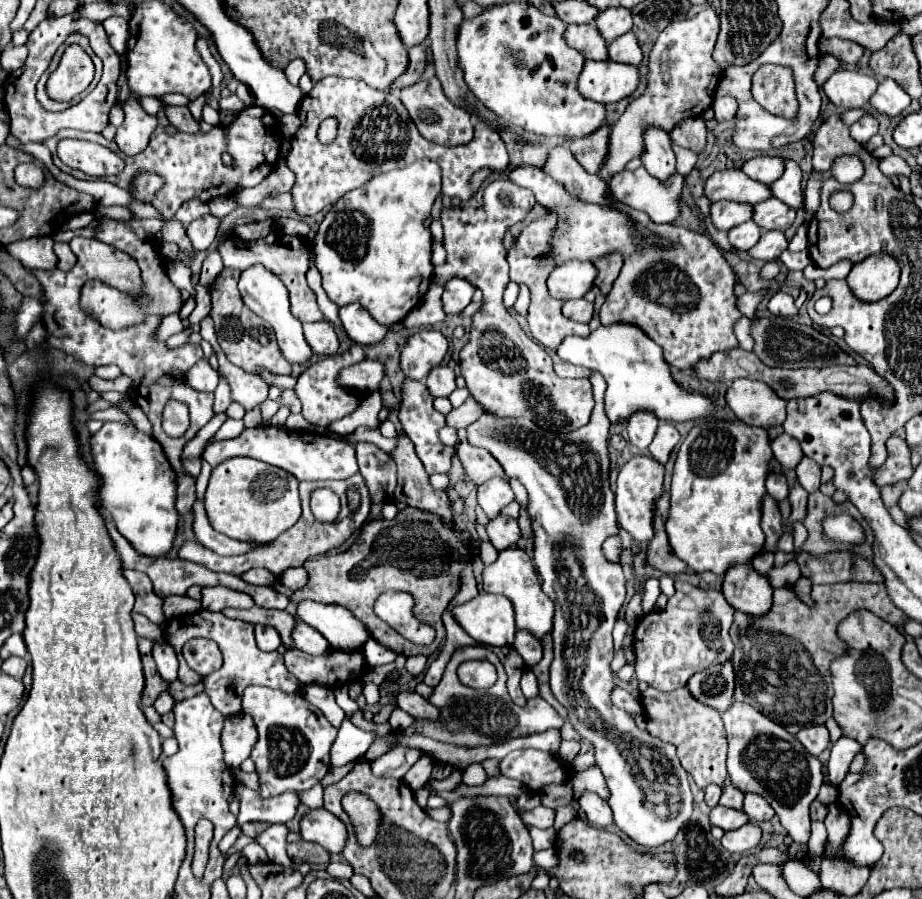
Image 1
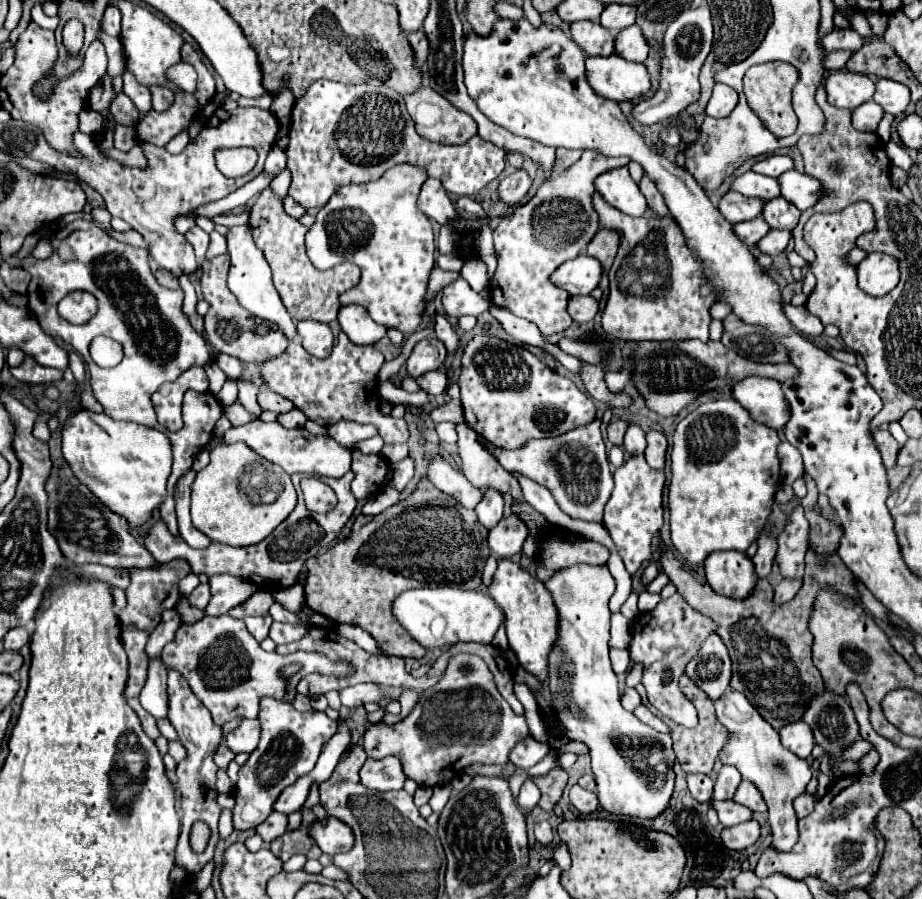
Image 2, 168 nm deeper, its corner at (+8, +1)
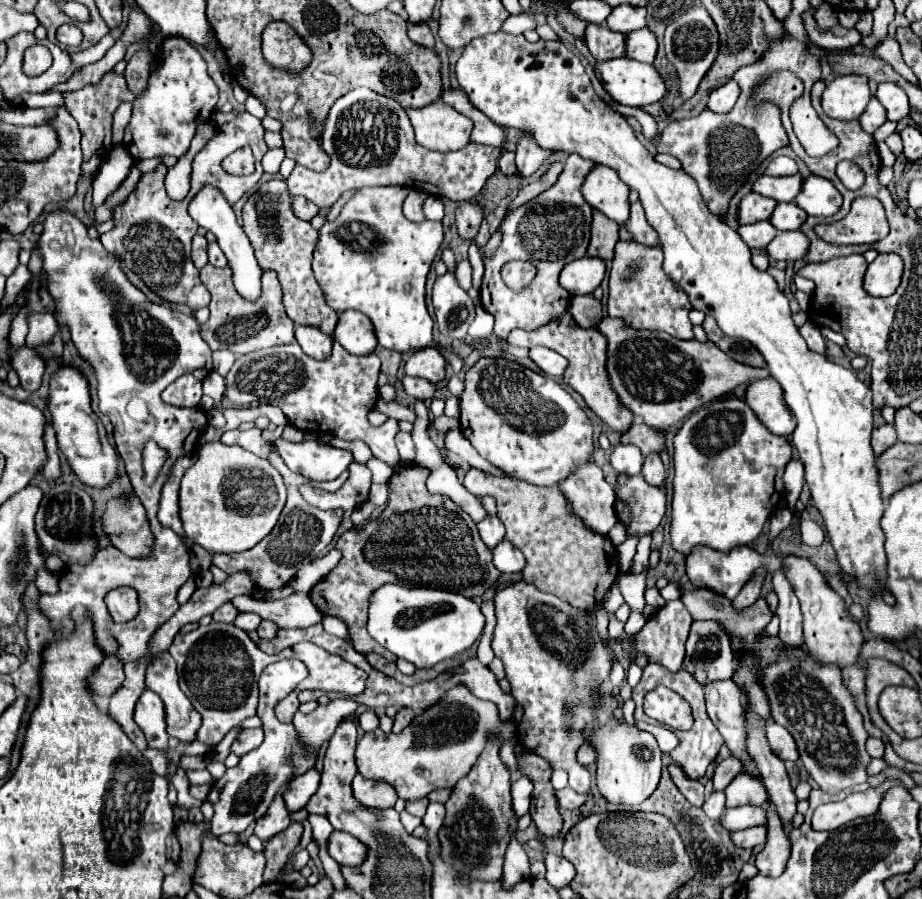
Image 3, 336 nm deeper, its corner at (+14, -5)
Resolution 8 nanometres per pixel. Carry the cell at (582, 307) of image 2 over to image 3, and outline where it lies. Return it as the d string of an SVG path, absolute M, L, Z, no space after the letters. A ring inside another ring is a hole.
M592 295L572 297L568 311L580 327L594 327L602 319L602 305Z

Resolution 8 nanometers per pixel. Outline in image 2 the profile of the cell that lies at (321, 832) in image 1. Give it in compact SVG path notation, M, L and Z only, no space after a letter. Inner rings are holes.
M328 817L324 821L316 821L310 829L310 835L316 841L316 845L328 855L336 855L340 851L346 853L354 847L352 829L334 817Z

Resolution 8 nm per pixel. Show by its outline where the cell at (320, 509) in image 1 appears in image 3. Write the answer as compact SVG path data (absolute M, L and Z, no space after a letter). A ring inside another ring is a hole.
M350 463L350 477L336 493L316 489L310 483L304 483L300 485L300 495L308 501L308 505L318 507L320 510L354 509L368 499L370 485L372 485L370 469L360 463Z

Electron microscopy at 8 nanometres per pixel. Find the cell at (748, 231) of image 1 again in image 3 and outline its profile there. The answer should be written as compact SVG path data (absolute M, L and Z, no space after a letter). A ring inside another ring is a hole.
M758 221L752 225L738 227L738 235L750 249L764 249L778 231L768 221Z

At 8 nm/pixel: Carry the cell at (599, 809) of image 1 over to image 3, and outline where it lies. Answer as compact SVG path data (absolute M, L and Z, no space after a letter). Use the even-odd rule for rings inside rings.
M564 787L562 791L556 791L556 797L558 797L558 803L560 803L562 809L578 809L588 799L588 795L580 795L580 793L572 791L570 787Z

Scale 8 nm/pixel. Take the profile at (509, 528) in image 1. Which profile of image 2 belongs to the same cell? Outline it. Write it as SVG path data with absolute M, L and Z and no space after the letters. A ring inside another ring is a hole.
M504 517L490 533L488 533L488 543L490 549L498 555L498 557L514 557L516 553L522 551L522 543L528 537L528 527L526 523L516 517Z

